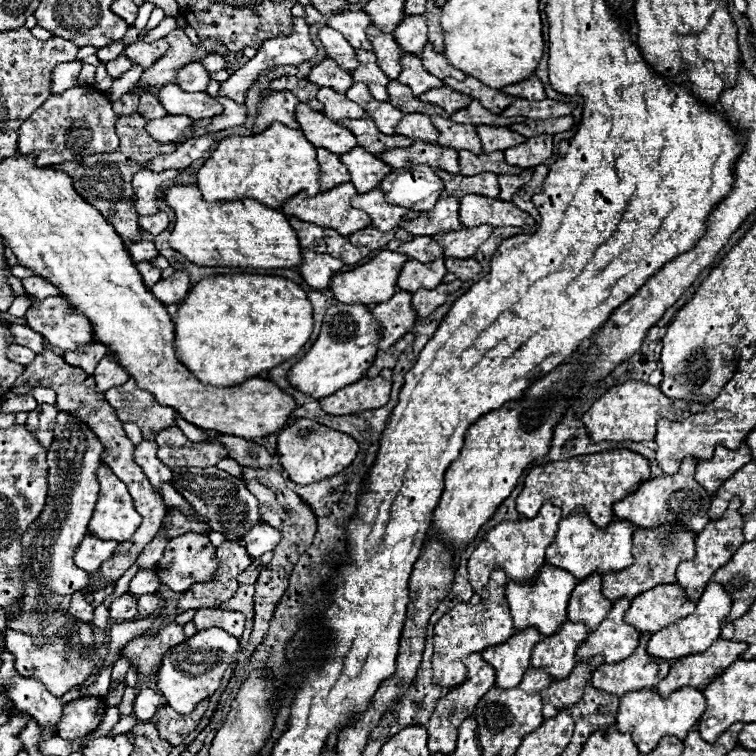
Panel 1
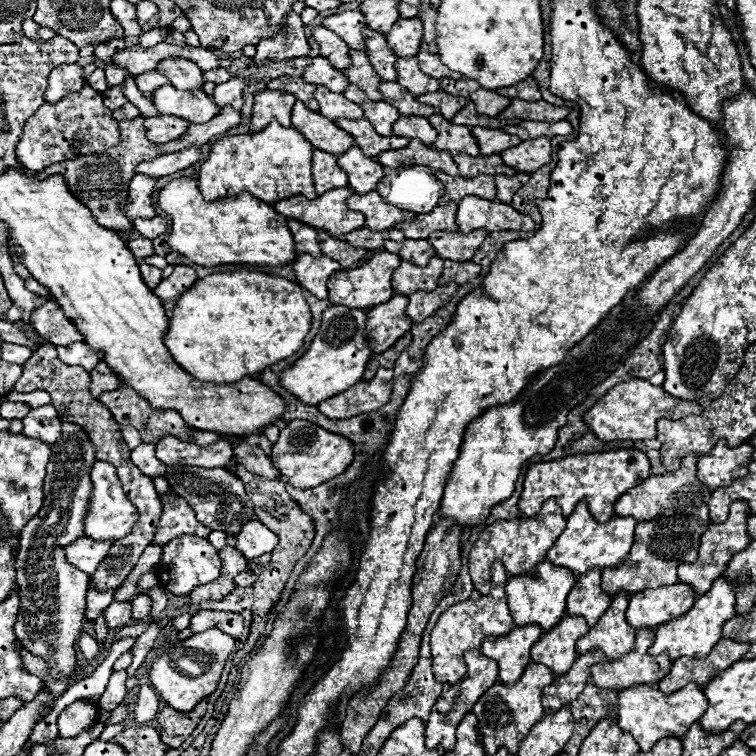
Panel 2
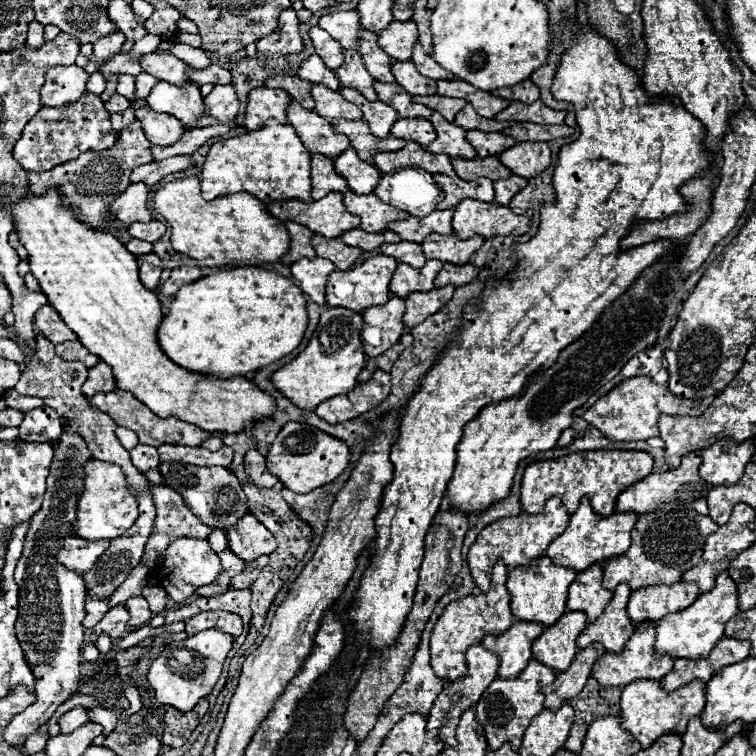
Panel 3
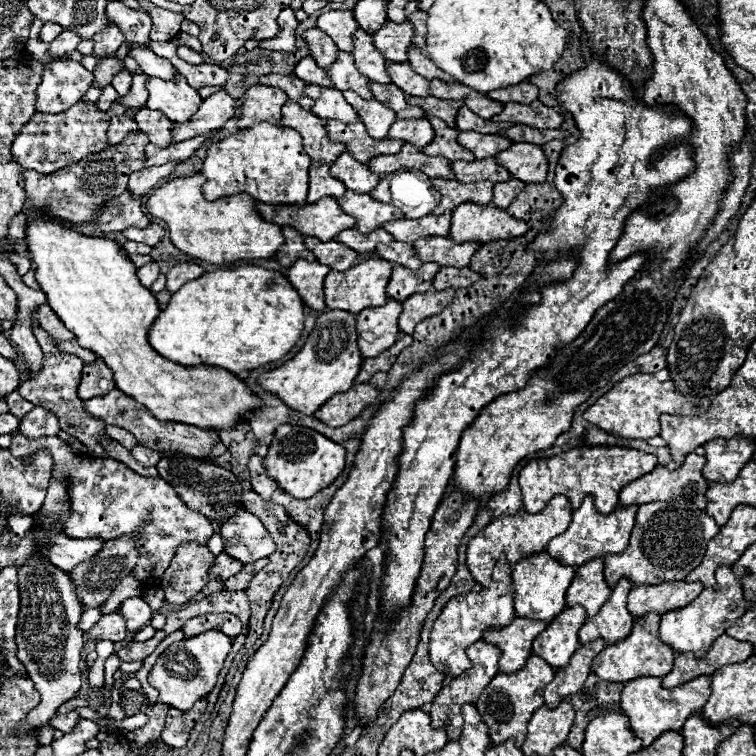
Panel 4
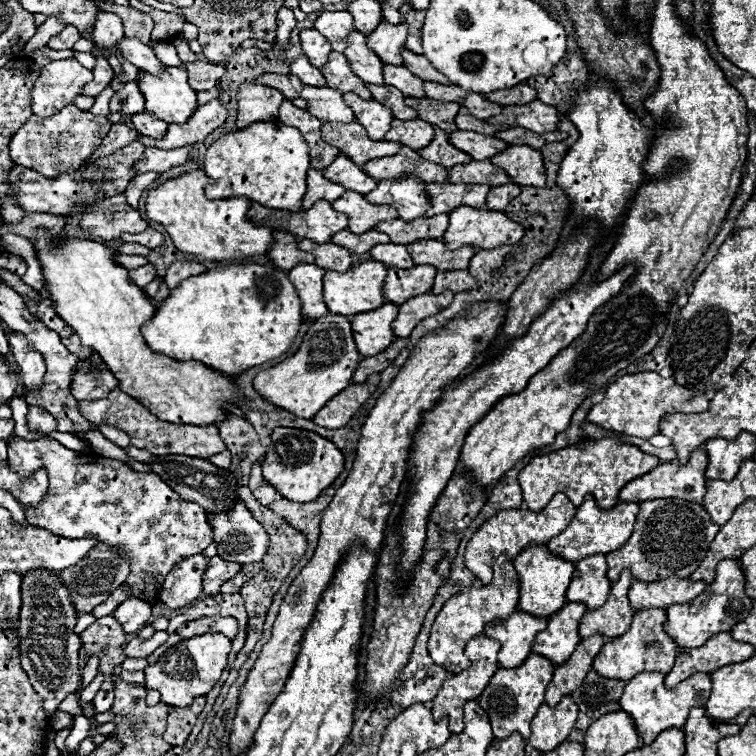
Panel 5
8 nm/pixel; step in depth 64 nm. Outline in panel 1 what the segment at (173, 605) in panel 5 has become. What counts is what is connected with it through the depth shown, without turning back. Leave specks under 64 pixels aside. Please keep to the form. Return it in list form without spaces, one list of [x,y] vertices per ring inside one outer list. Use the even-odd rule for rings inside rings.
[[[206,534],[172,538],[158,562],[158,576],[174,592],[186,592],[196,582],[208,582],[218,570],[216,548]]]

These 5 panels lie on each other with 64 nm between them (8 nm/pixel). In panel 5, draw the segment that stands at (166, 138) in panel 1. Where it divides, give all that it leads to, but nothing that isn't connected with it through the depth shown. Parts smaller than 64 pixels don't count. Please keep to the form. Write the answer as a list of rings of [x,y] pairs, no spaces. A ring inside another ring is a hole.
[[[148,112],[134,114],[130,118],[130,124],[132,124],[132,128],[136,128],[136,132],[140,136],[148,136],[148,138],[160,138],[160,136],[164,136],[164,132],[168,128],[168,124],[164,120],[148,116]]]

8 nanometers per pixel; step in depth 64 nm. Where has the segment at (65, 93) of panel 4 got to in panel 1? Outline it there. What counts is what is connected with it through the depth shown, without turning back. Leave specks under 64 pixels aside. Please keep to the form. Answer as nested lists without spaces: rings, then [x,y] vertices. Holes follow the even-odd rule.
[[[74,60],[72,64],[60,64],[52,70],[52,94],[60,94],[68,88],[78,86],[78,74],[80,74],[82,62]]]

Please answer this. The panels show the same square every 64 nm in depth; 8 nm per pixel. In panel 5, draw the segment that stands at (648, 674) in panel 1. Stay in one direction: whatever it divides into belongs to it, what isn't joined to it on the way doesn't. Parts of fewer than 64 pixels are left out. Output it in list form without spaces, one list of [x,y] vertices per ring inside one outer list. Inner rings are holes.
[[[644,608],[640,612],[634,612],[630,630],[624,636],[608,640],[600,648],[598,656],[594,658],[594,670],[606,678],[626,680],[626,682],[642,672],[668,674],[678,656],[678,644],[672,640],[672,636],[666,634],[664,624],[666,624],[666,610]]]

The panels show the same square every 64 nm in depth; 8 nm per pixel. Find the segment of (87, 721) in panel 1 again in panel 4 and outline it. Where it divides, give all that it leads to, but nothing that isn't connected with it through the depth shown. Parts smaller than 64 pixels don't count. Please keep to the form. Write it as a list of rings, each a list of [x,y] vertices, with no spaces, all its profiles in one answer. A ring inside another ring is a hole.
[[[68,712],[68,714],[62,714],[62,716],[54,716],[50,720],[50,726],[56,728],[56,730],[62,730],[62,732],[72,732],[72,728],[76,726],[78,720],[80,720],[80,716],[76,712]]]

